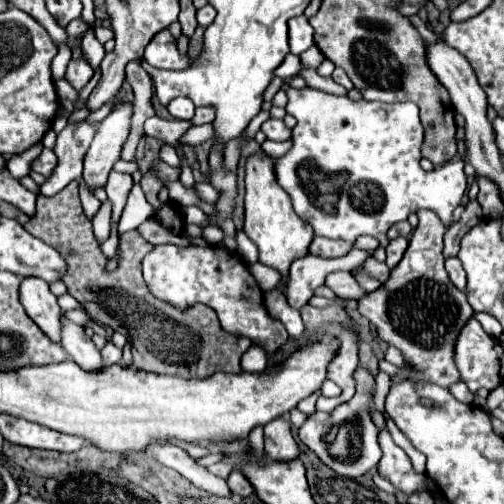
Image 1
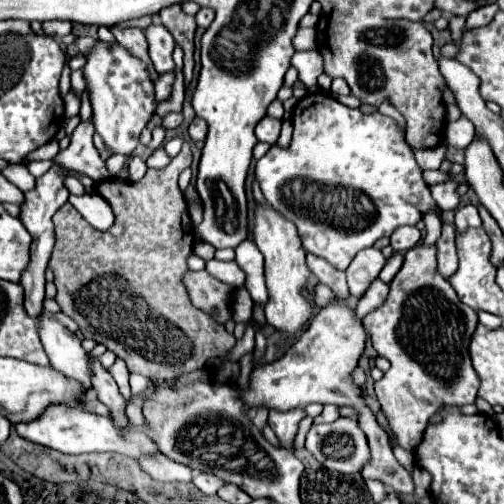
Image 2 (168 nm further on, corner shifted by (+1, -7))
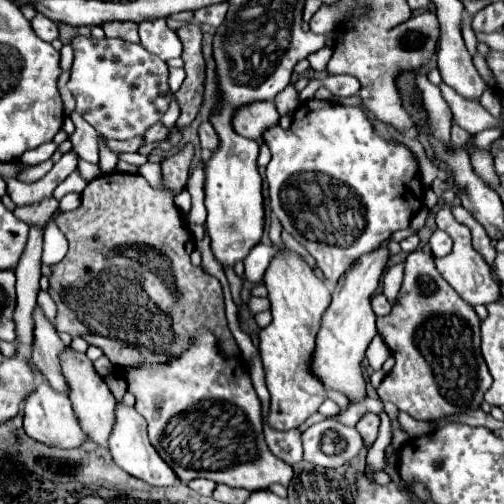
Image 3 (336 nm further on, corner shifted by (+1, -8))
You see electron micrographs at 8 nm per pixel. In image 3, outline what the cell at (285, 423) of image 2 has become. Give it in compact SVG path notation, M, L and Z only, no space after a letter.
M281 250L273 258L265 272L265 286L269 290L273 320L261 330L261 360L265 366L267 388L271 394L271 406L267 424L273 430L291 430L303 424L327 396L323 382L313 374L311 360L315 350L315 338L321 328L321 318L331 302L331 292L319 280L307 262L291 250Z

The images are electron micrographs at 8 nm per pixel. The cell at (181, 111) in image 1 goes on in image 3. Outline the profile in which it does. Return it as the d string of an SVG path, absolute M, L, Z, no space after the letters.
M157 122L157 124L153 124L153 128L149 128L149 130L145 132L145 136L143 136L143 144L161 142L161 140L165 140L167 136L169 136L169 130L167 130L161 122Z

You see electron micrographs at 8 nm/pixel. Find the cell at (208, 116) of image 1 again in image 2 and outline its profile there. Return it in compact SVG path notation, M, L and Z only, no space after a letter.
M195 117L193 123L189 125L189 137L191 137L195 143L205 141L205 137L207 137L207 123L205 123L203 119Z

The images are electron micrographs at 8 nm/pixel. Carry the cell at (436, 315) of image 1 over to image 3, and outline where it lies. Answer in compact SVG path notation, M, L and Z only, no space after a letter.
M415 250L405 262L405 280L391 314L377 318L379 336L395 356L393 370L377 394L415 420L437 420L447 414L477 410L491 386L481 354L481 320L461 296L439 276L433 254Z

